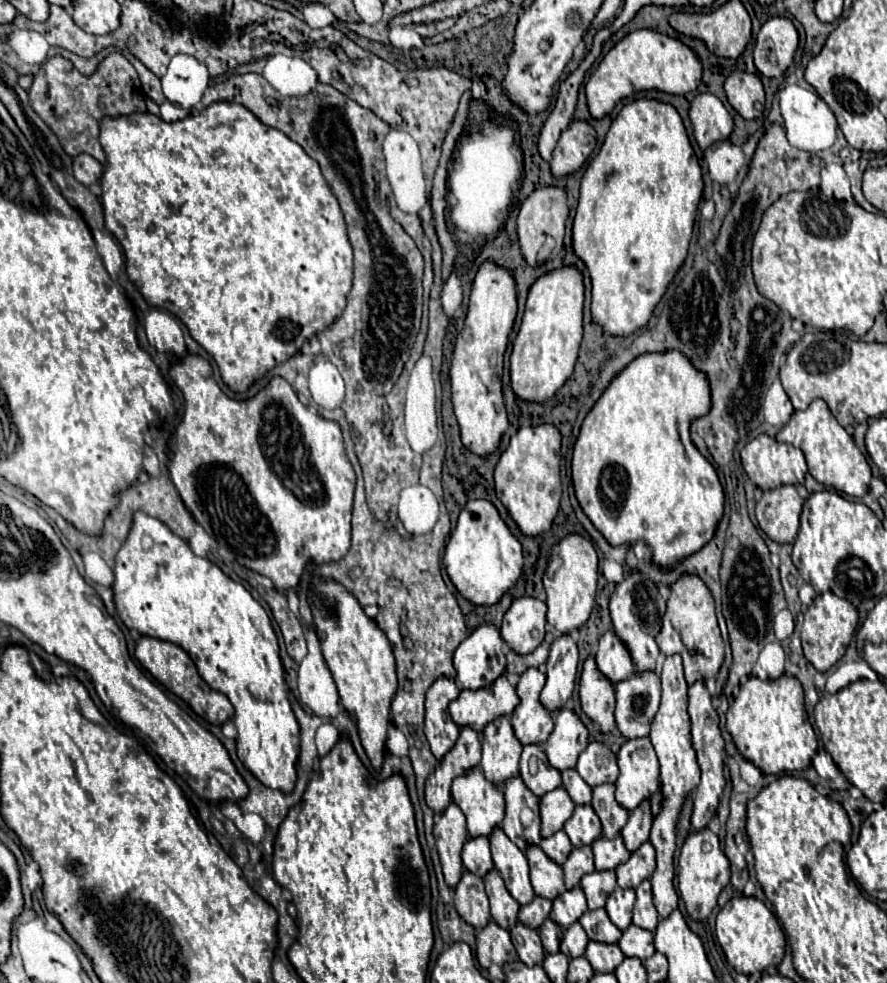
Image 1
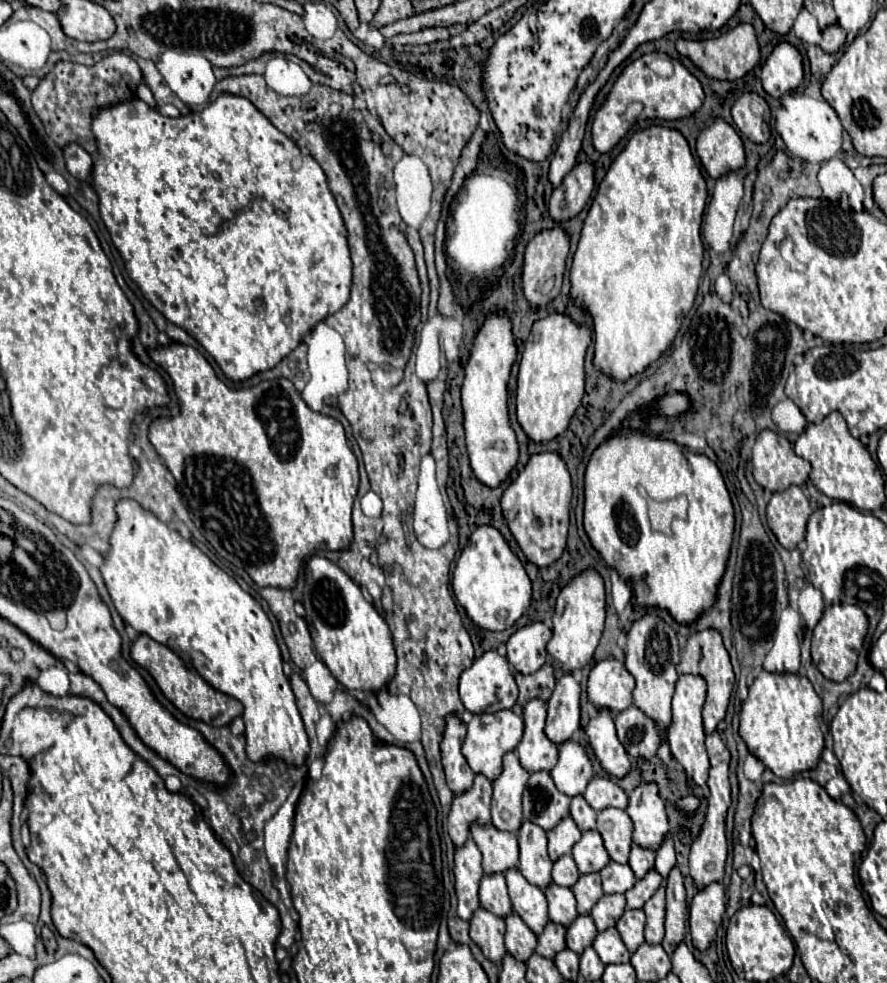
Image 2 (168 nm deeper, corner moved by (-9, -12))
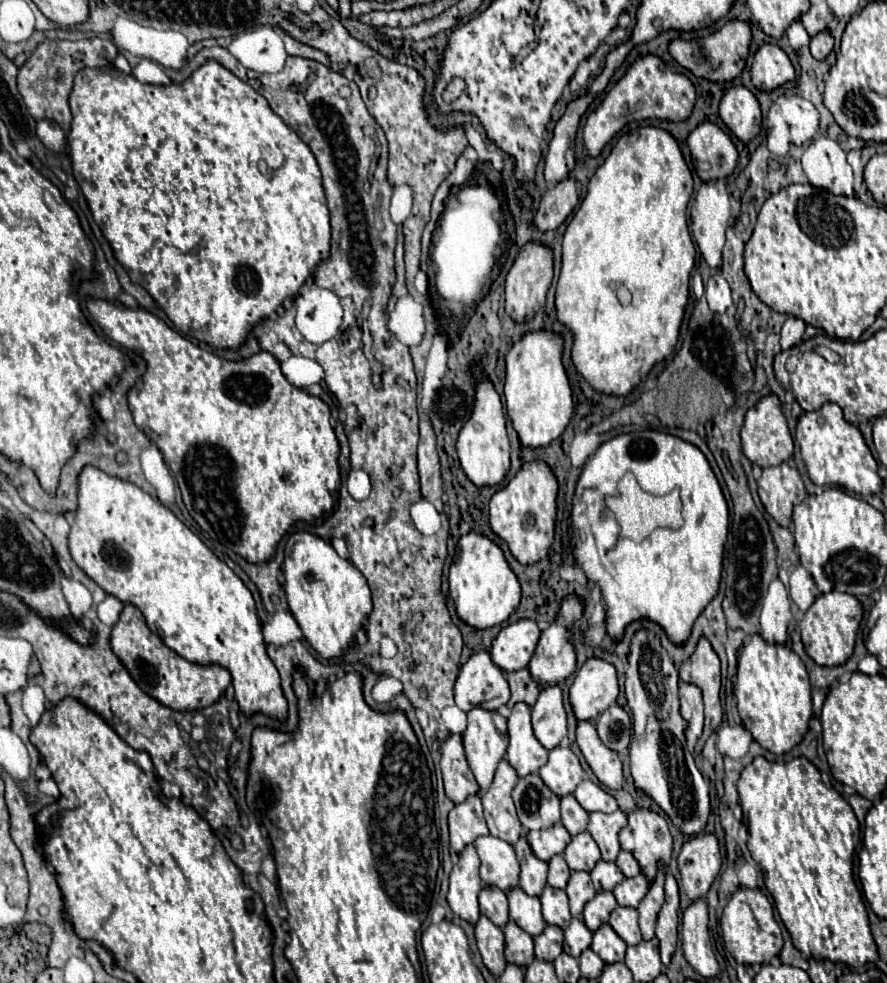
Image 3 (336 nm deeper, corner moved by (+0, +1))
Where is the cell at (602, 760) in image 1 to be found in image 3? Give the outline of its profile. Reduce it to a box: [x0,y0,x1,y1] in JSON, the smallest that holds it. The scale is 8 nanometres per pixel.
[574,780,618,812]

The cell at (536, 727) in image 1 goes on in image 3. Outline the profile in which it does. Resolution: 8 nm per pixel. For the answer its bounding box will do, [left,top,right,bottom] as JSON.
[508,702,548,776]

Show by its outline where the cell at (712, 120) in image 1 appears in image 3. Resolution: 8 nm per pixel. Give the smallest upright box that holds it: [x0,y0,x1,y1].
[688,122,738,182]

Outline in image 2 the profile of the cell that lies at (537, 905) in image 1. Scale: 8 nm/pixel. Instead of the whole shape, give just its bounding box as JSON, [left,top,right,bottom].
[537,923,565,959]

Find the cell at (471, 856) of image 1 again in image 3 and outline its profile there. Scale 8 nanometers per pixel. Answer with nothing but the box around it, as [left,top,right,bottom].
[478,886,508,926]

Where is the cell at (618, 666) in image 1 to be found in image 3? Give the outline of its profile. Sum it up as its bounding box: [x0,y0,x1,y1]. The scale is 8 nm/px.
[570,656,620,722]

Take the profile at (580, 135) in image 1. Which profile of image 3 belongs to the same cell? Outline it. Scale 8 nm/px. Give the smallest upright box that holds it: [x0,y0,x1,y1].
[534,178,578,232]

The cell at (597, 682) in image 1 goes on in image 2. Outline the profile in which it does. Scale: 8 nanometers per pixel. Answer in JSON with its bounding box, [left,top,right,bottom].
[585,709,631,779]

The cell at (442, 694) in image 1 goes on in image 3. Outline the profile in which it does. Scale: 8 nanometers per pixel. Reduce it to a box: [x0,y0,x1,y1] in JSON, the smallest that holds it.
[440,734,478,804]

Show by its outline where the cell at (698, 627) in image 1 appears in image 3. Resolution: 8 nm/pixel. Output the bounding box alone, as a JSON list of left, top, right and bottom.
[678,636,722,752]

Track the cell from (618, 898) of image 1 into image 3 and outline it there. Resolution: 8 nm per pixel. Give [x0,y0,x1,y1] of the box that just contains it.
[610,906,642,946]

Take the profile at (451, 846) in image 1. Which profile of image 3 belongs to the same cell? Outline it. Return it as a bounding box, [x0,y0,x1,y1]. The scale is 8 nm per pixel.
[448,844,482,924]

